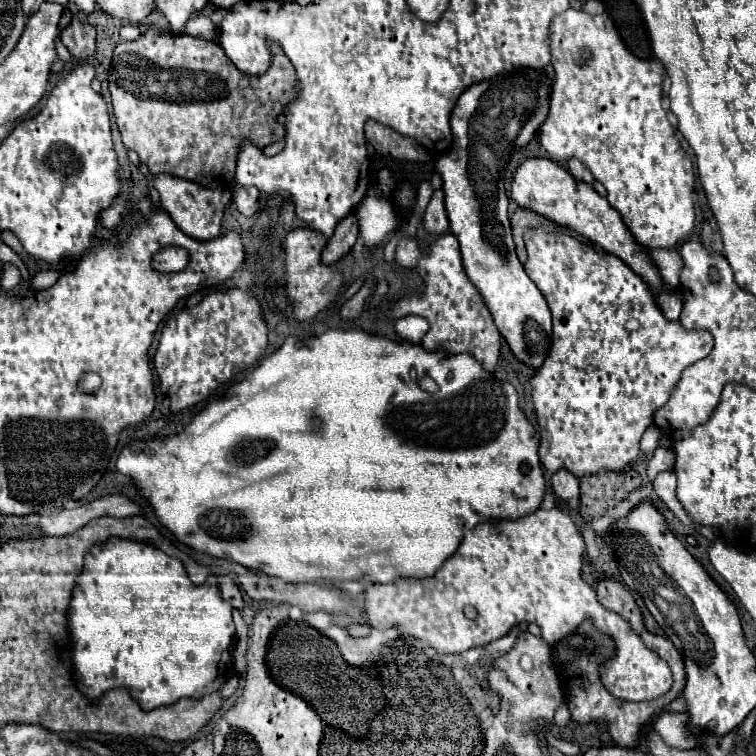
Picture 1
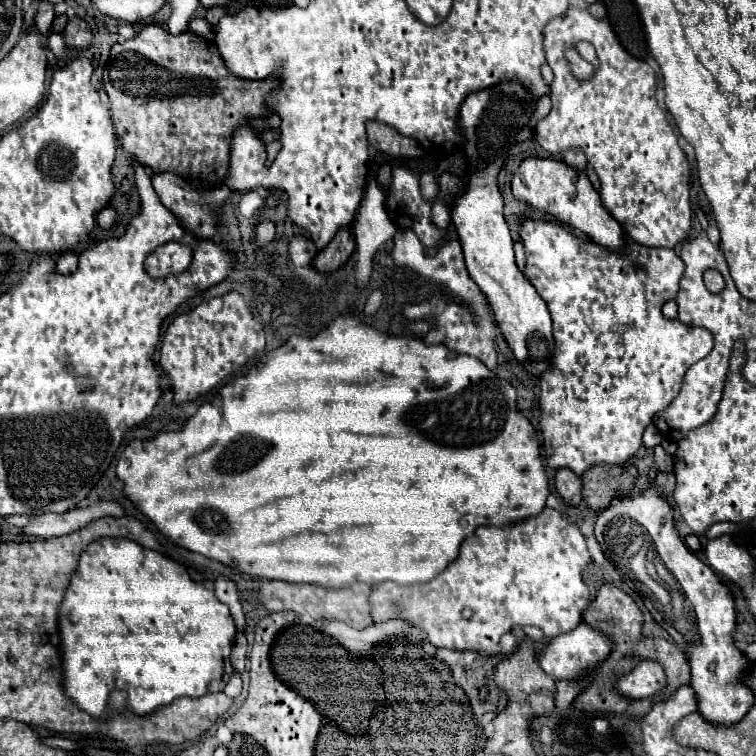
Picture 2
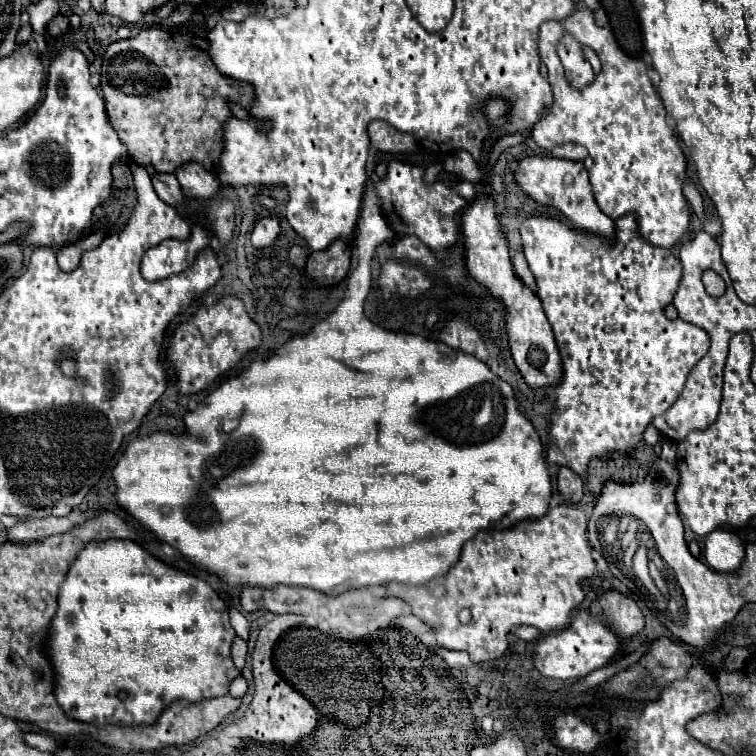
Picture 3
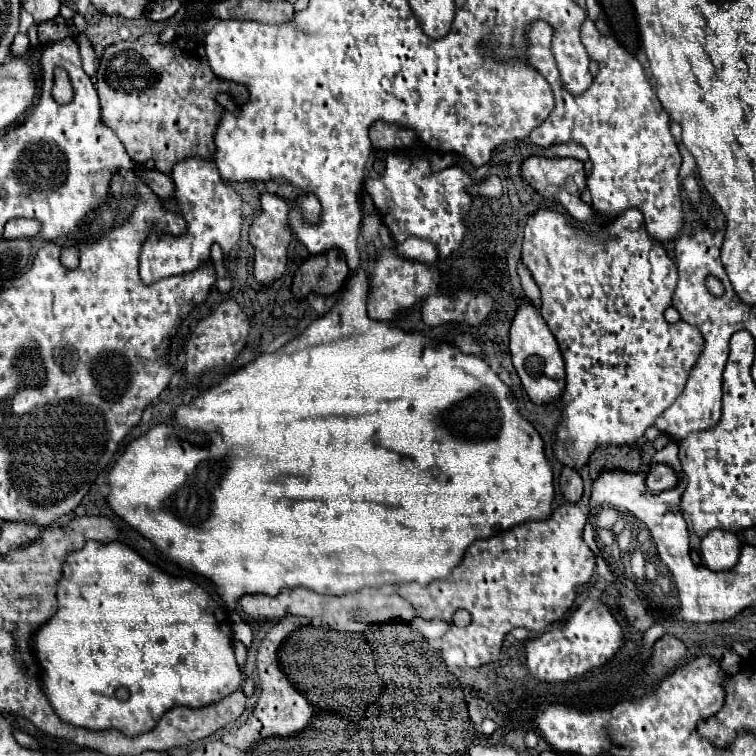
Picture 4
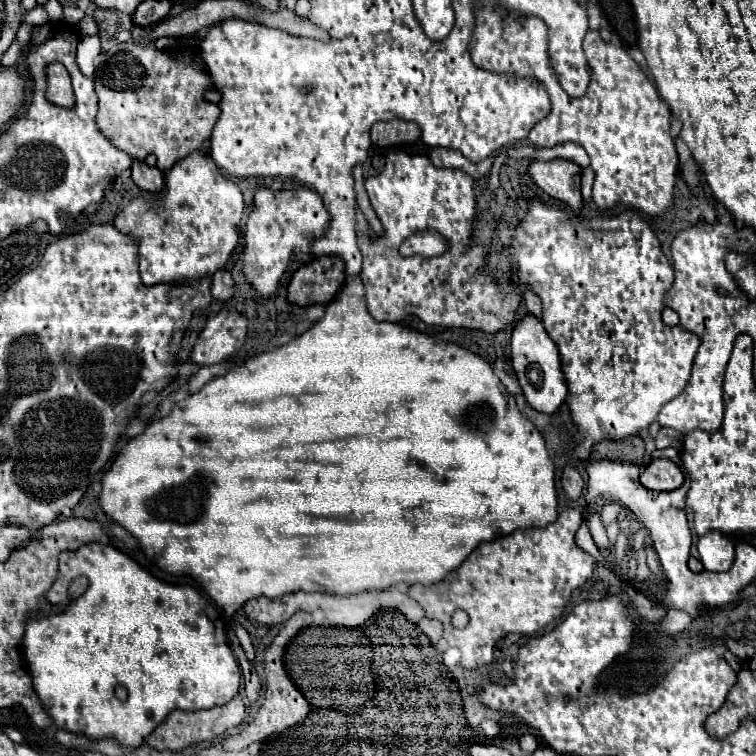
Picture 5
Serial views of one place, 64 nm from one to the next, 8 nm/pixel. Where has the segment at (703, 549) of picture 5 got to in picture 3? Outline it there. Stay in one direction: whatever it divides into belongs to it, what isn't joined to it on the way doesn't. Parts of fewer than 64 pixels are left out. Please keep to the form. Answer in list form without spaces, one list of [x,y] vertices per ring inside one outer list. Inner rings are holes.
[[[714,530],[706,536],[704,558],[716,572],[734,572],[742,564],[744,544],[734,532]]]

